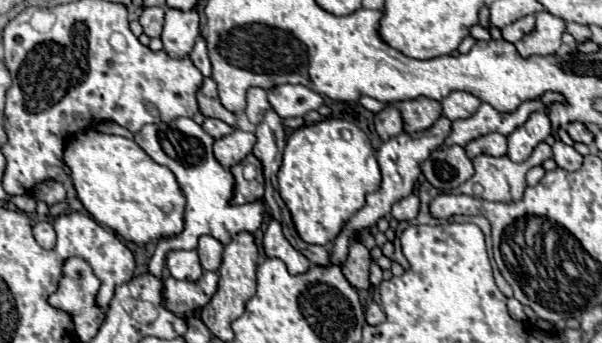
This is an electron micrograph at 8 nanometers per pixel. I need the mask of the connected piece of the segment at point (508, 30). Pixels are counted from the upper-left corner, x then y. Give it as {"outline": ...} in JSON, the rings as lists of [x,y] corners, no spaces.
{"outline":[[[524,16],[516,20],[514,24],[508,24],[502,28],[502,38],[506,42],[518,42],[524,34],[528,34],[534,28],[534,16]]]}

